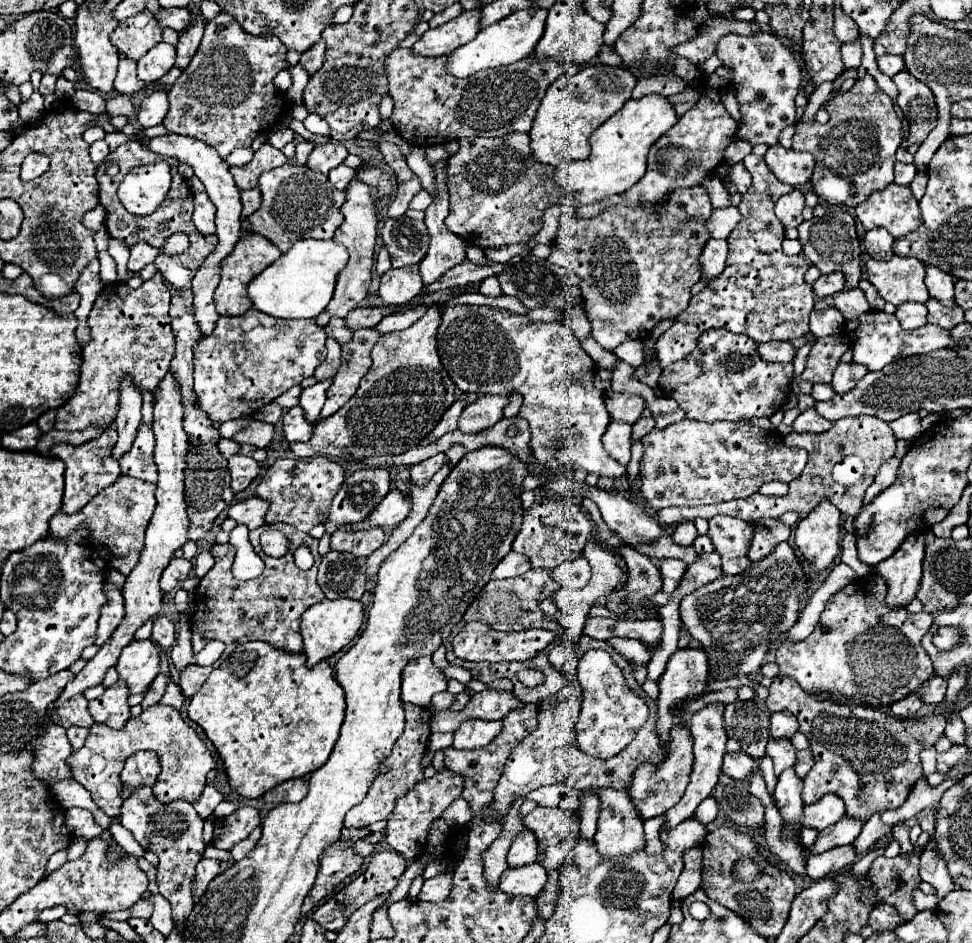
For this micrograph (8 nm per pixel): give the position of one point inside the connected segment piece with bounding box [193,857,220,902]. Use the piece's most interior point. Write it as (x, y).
(207, 869)

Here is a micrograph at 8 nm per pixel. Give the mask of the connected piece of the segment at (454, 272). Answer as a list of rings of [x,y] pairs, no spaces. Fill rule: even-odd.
[[[464,261],[464,263],[460,263],[458,267],[452,267],[450,271],[446,271],[446,275],[442,275],[442,279],[438,279],[438,281],[434,281],[434,283],[426,285],[426,287],[424,287],[424,291],[422,291],[420,295],[428,293],[428,291],[440,291],[440,289],[450,289],[450,287],[458,287],[458,285],[478,283],[478,281],[486,279],[488,275],[498,275],[498,273],[502,273],[502,269],[504,269],[504,265],[502,265],[502,263],[494,263],[494,265],[490,265],[490,267],[484,267],[484,265],[474,265],[474,263],[470,263],[470,261]]]

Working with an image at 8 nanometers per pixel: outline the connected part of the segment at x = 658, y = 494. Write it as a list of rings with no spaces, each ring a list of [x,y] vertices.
[[[682,419],[664,429],[654,429],[646,437],[642,437],[644,455],[640,461],[640,495],[646,503],[660,511],[664,507],[694,507],[694,505],[710,505],[732,501],[740,497],[748,497],[758,491],[758,487],[766,481],[794,481],[806,467],[808,455],[804,449],[786,447],[782,437],[760,427],[732,423],[732,421],[692,421]]]

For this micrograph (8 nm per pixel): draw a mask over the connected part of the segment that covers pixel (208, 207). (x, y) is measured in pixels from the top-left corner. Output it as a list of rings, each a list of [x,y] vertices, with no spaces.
[[[204,191],[202,193],[196,193],[194,195],[194,215],[192,215],[192,221],[194,221],[194,225],[196,225],[196,229],[200,233],[212,235],[216,231],[214,213],[216,213],[216,207],[208,199],[208,195]]]

